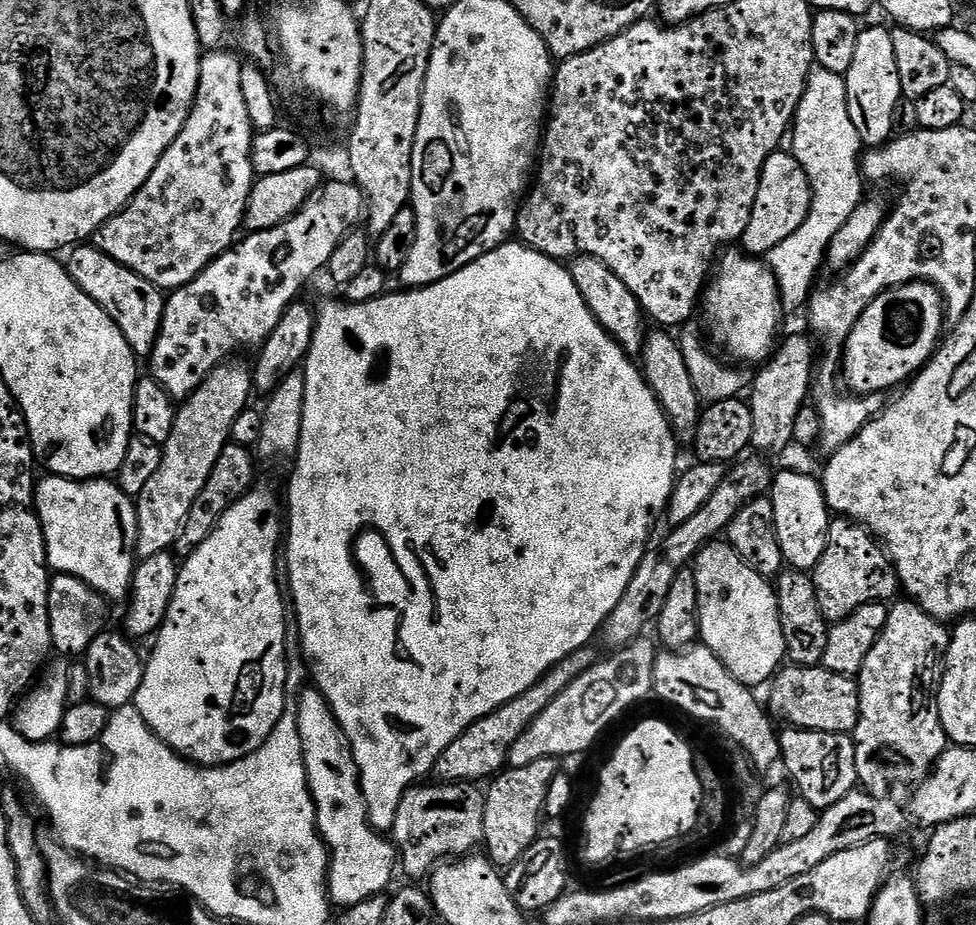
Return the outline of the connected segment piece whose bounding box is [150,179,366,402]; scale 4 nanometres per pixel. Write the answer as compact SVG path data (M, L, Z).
M347 179L336 180L333 184L321 183L320 188L306 201L286 222L274 226L270 230L262 230L245 235L245 240L233 243L231 248L198 274L186 286L175 289L164 301L162 326L158 334L158 342L150 357L150 374L168 391L172 399L183 402L206 382L206 378L219 364L231 361L235 352L243 348L258 350L274 334L274 326L282 322L282 314L297 299L296 296L308 280L323 273L330 262L330 254L347 232L353 231L356 224L361 223L366 212L364 193L355 183Z

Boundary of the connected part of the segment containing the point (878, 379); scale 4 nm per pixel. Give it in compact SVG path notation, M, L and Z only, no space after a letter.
M912 280L879 292L870 306L862 310L854 330L850 330L850 338L844 343L842 380L847 391L884 394L887 388L899 389L932 359L941 343L943 328L946 328L944 297L927 280Z

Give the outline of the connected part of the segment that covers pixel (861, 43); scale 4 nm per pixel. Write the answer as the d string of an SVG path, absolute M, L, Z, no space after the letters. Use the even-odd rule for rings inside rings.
M865 27L858 38L854 62L844 76L846 98L850 110L850 122L858 130L858 138L865 149L879 148L893 139L894 106L901 100L898 82L898 61L894 58L894 38L884 28Z

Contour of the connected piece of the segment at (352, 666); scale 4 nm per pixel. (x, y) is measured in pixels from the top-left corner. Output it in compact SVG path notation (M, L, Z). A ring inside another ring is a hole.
M505 242L505 243L503 243L503 244L500 244L500 245L499 245L499 246L497 246L497 248L495 248L495 249L494 249L494 250L490 250L490 251L489 251L489 252L487 252L487 253L486 253L486 254L482 254L482 258L478 258L478 259L477 259L477 260L475 260L475 261L474 261L474 262L470 262L470 263L469 263L469 264L468 264L468 265L467 265L467 266L466 266L466 267L465 267L465 268L463 268L463 269L462 269L462 270L458 270L458 271L457 271L457 272L455 272L455 273L454 273L454 274L450 274L450 275L449 275L449 276L447 276L447 277L446 277L446 278L442 278L442 279L441 279L441 280L439 280L439 281L438 281L438 282L434 282L434 283L433 283L433 284L431 284L431 285L430 285L430 286L426 286L426 287L425 287L425 288L413 288L413 289L411 289L411 290L399 290L399 291L400 291L400 292L396 292L396 293L394 293L394 294L393 294L393 296L391 296L391 294L385 294L385 295L382 295L382 296L380 296L380 297L379 297L379 298L378 298L378 299L376 299L376 300L367 300L367 301L366 301L366 302L362 302L362 303L361 303L361 304L350 304L350 303L347 303L347 302L345 302L345 301L344 301L344 300L343 300L343 299L340 299L340 298L337 298L337 300L328 300L328 301L326 301L326 302L325 302L325 304L324 304L324 305L322 305L322 306L321 306L321 308L318 308L318 311L317 311L317 312L316 312L316 329L315 329L315 330L314 330L314 338L313 338L313 339L312 339L312 341L311 341L311 342L310 342L310 350L309 350L309 351L308 351L308 355L307 355L307 357L306 357L306 359L305 359L305 361L304 361L304 363L303 363L303 365L302 365L302 371L303 371L303 373L304 373L304 381L305 381L305 382L306 382L306 398L305 398L305 399L304 399L304 409L303 409L303 410L302 410L302 434L301 434L301 435L300 435L300 448L299 448L299 450L298 450L298 451L296 451L296 454L295 454L295 457L294 457L294 463L296 463L296 469L294 469L294 470L293 470L293 472L292 472L292 481L290 481L290 482L289 482L289 484L288 484L288 504L287 504L287 500L286 500L286 548L287 548L287 544L288 544L288 553L286 553L286 559L287 559L287 562L288 562L288 577L289 577L289 578L290 578L290 586L289 586L289 587L288 587L288 589L287 589L287 591L288 591L288 592L289 592L289 593L290 593L290 595L292 595L292 600L291 600L291 596L290 596L290 604L291 604L291 607L292 607L292 604L293 604L293 606L294 606L294 607L296 607L296 612L294 612L294 619L296 619L296 621L297 621L297 622L298 622L298 626L299 626L299 627L300 627L300 641L301 641L301 642L302 642L302 650L303 650L303 652L304 652L304 660L305 660L305 662L307 662L307 664L308 664L308 675L309 675L309 677L310 677L310 680L311 680L311 683L312 683L312 684L313 684L313 685L314 685L314 687L315 687L315 689L316 689L316 691L317 691L317 692L321 692L321 693L322 693L322 695L324 695L324 697L325 697L325 698L326 698L326 702L327 702L327 703L328 703L328 704L329 704L329 706L330 706L330 707L331 707L331 708L332 708L332 709L333 709L333 710L334 710L334 714L335 714L335 715L336 715L336 717L337 717L337 718L338 718L338 722L339 722L339 723L340 723L340 725L341 725L341 726L342 726L342 730L343 730L343 731L344 731L344 733L345 733L345 734L346 734L346 738L347 738L347 739L348 739L348 741L349 741L349 742L350 742L350 746L351 746L351 747L352 747L352 756L353 756L353 758L355 758L355 760L356 760L356 765L357 765L357 766L358 766L358 770L359 770L359 771L360 771L360 785L361 785L361 786L362 786L362 790L363 790L363 791L364 791L364 801L365 801L365 802L366 802L366 806L367 806L367 807L368 807L368 821L369 821L369 822L370 822L370 823L372 823L372 826L373 826L373 828L375 828L375 829L376 829L376 831L377 831L377 832L379 832L379 833L381 833L381 834L388 834L388 833L391 833L391 831L392 831L392 827L393 827L393 826L394 826L394 818L395 818L395 817L396 817L396 815L397 815L397 814L398 814L398 806L399 806L399 805L400 805L400 800L401 800L401 798L402 798L402 797L403 797L403 796L404 796L404 794L405 794L405 792L407 792L407 791L408 791L408 789L409 789L409 788L411 788L411 787L413 787L413 785L415 785L415 784L416 784L416 783L417 783L417 781L419 781L419 780L420 780L420 779L421 779L421 778L424 778L424 777L420 777L420 778L419 778L419 776L424 776L424 775L426 775L426 774L427 774L427 772L428 772L428 775L429 775L429 773L431 773L431 772L432 772L432 771L433 771L433 769L435 769L435 767L436 767L436 759L437 759L437 758L439 758L439 757L440 757L440 755L441 755L441 754L442 754L442 750L446 750L446 746L450 746L450 742L454 742L454 738L458 738L458 734L462 734L462 733L463 733L463 732L464 732L464 731L466 731L466 730L467 730L467 729L468 729L468 728L469 728L469 726L470 726L470 725L471 725L471 724L473 724L473 723L474 723L474 722L478 722L478 721L479 721L479 720L481 720L481 719L482 719L482 718L486 718L486 717L487 717L487 716L488 716L488 715L490 715L490 714L491 714L491 713L492 713L492 712L493 712L493 711L494 711L494 710L498 710L498 706L506 706L506 702L510 702L510 701L511 701L511 700L513 700L513 699L514 699L514 698L518 698L518 697L519 697L519 696L521 696L521 695L522 695L522 694L526 694L526 690L530 690L530 686L534 686L534 685L535 685L535 684L536 684L536 683L537 683L537 682L538 682L538 681L540 681L540 680L541 680L541 679L542 679L542 677L544 677L544 675L546 675L546 673L548 673L548 671L549 671L549 670L551 670L551 668L552 668L552 667L554 667L554 665L556 665L556 664L557 664L557 663L558 663L558 662L562 662L562 661L563 661L563 660L564 660L564 659L565 659L565 658L566 658L566 657L567 657L567 656L569 656L569 655L570 655L570 654L574 654L574 653L575 653L575 652L577 652L577 651L578 651L578 650L579 650L579 649L580 649L580 648L586 648L586 647L589 647L589 645L591 645L591 644L592 644L592 643L593 643L593 641L592 641L592 635L594 635L594 634L595 634L595 632L596 632L596 635L597 635L597 633L599 633L599 632L600 632L600 631L601 631L601 629L603 629L603 626L604 626L604 621L605 621L605 620L607 620L607 618L608 618L608 615L610 615L610 614L611 614L611 612L612 612L612 611L614 611L614 609L615 609L615 608L616 608L616 607L617 607L617 606L618 606L618 602L622 602L622 594L626 594L626 586L630 586L630 578L634 578L634 570L635 570L635 569L636 569L636 568L637 568L637 566L639 566L639 564L640 564L640 563L641 563L641 562L642 562L642 558L643 558L643 557L644 557L644 554L645 554L645 552L647 552L647 551L648 551L648 549L649 549L649 547L650 547L650 541L648 541L648 539L650 539L650 538L651 538L651 536L652 536L652 527L654 527L654 526L655 526L655 524L656 524L656 519L658 519L658 518L659 518L659 516L660 516L660 519L661 519L661 517L663 517L663 516L664 516L664 515L665 515L665 512L666 512L666 509L667 509L667 507L668 507L668 499L669 499L669 498L671 498L671 496L672 496L672 485L673 485L673 484L675 484L675 483L676 483L676 477L677 477L677 475L678 475L678 467L677 467L677 468L676 468L676 448L677 448L677 449L678 449L678 441L677 441L677 439L676 439L676 435L674 435L674 434L673 434L673 432L672 432L672 427L671 427L671 426L670 426L670 422L669 422L669 421L668 421L668 419L667 419L667 418L666 418L666 414L665 414L665 413L664 413L664 411L663 411L663 410L662 410L662 406L661 406L661 405L660 405L660 404L659 404L659 402L657 402L657 401L656 401L656 395L655 395L655 394L654 394L654 390L650 390L650 386L649 386L649 385L648 385L648 384L647 384L647 383L646 383L646 382L645 382L645 381L644 381L644 374L643 374L643 371L641 371L641 369L640 369L640 368L639 368L639 367L638 367L638 364L637 364L637 361L636 361L636 360L635 360L635 359L633 359L633 357L631 357L631 356L629 356L629 355L628 355L628 353L626 353L626 352L624 352L624 351L623 351L623 350L622 350L622 346L621 346L621 345L620 345L620 343L618 343L618 341L616 341L616 339L614 339L614 338L613 338L613 336L612 336L612 335L610 335L610 333L609 333L609 332L608 332L608 331L607 331L607 330L605 330L605 329L604 329L604 327L602 327L602 326L601 326L601 325L600 325L600 323L599 323L599 322L598 322L598 318L594 318L594 314L590 314L590 306L586 306L586 302L585 302L585 301L584 301L584 299L583 299L583 298L582 298L582 294L578 294L578 286L574 286L574 278L573 278L573 277L572 277L572 275L571 275L571 274L569 274L569 272L568 272L568 269L567 269L567 267L565 267L565 265L564 265L564 264L563 264L563 263L561 263L561 261L558 261L558 260L552 260L552 259L550 259L550 258L549 258L549 257L548 257L548 256L547 256L547 255L546 255L546 254L542 254L542 253L541 253L541 252L539 252L539 251L538 251L538 250L534 250L534 249L533 249L533 248L530 248L530 247L528 247L528 245L527 245L527 244L521 244L521 243L519 243L519 242ZM380 356L384 356L384 373L382 373L382 374L381 374L381 376L376 376L376 367L378 367L378 366L379 366L379 364L380 364Z

